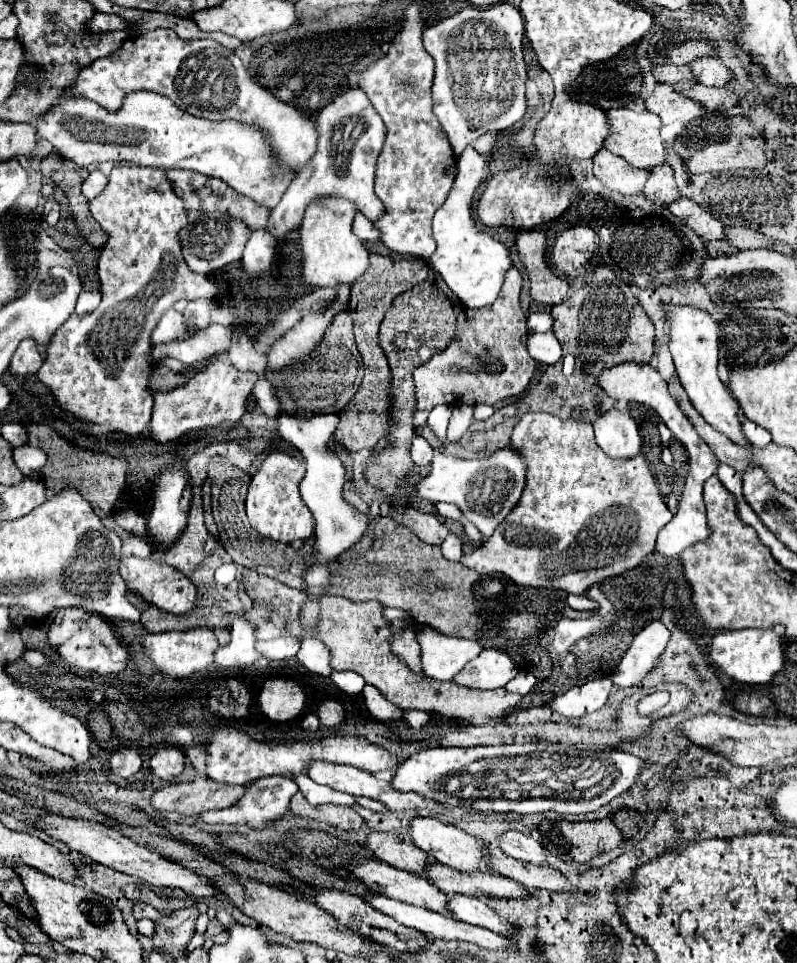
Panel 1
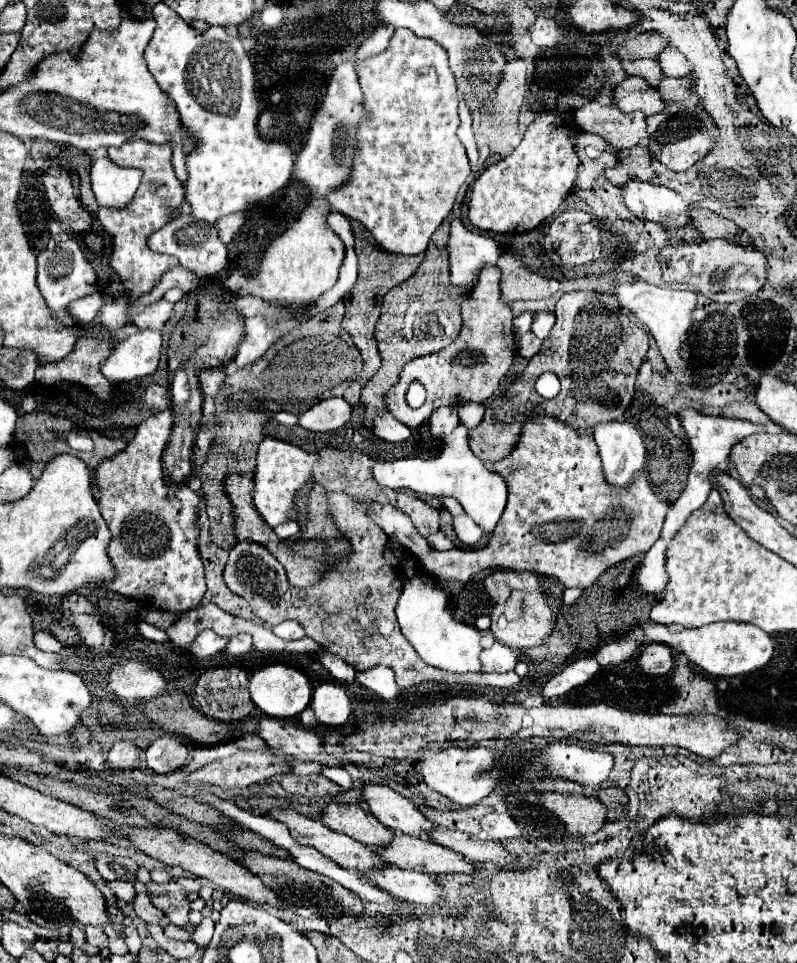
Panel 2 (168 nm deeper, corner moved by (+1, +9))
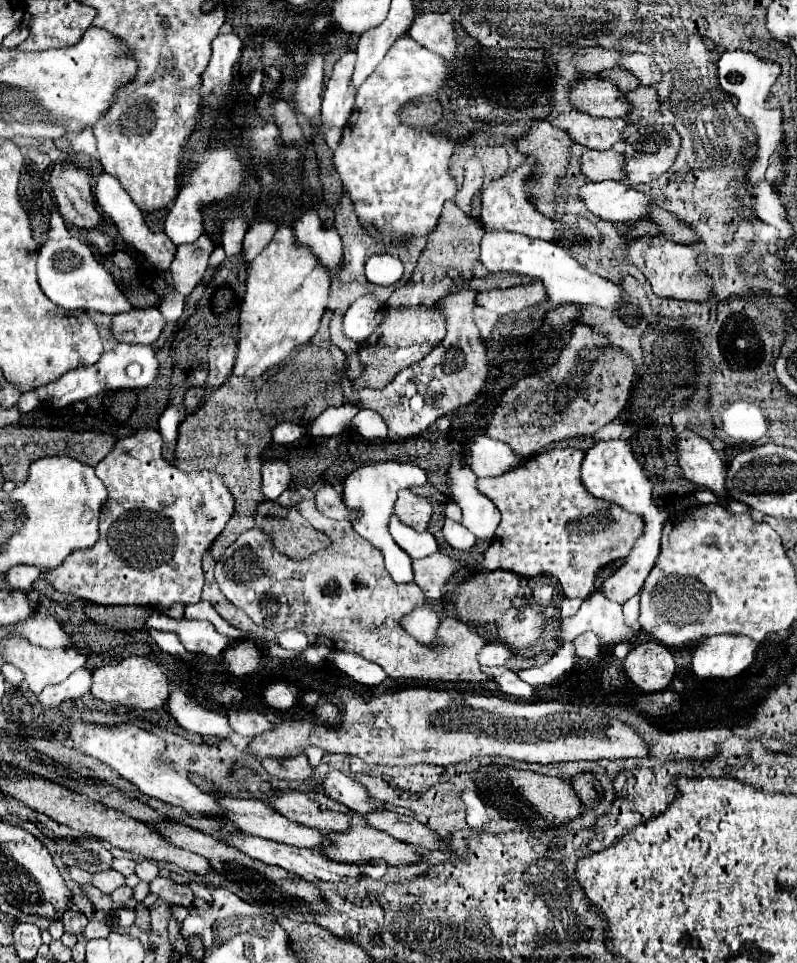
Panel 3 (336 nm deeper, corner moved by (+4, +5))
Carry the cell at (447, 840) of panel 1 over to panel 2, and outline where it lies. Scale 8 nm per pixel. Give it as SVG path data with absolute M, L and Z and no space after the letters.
M367 786L363 790L363 798L367 810L371 810L371 814L375 814L377 820L383 822L385 826L413 838L431 840L433 824L405 796L393 792L387 786Z

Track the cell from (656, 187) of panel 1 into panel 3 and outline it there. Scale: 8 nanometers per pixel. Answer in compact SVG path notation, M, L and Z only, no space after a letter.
M584 150L580 156L580 172L590 182L620 180L622 178L622 152L616 150Z

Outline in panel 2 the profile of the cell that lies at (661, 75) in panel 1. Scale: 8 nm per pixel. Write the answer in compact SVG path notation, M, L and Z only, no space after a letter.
M645 58L643 60L625 60L623 66L625 66L625 70L631 76L641 76L649 84L653 84L653 86L657 86L665 78L665 74L663 74L657 58L649 58L649 60L645 60Z

